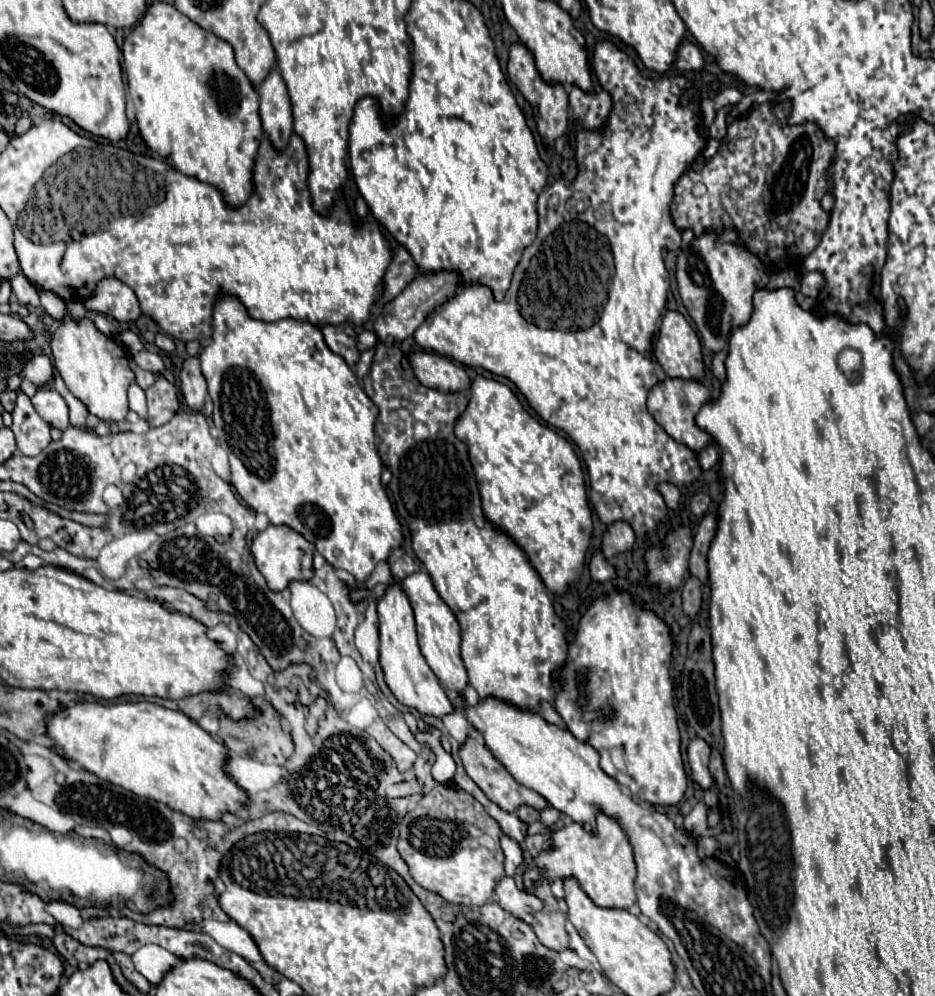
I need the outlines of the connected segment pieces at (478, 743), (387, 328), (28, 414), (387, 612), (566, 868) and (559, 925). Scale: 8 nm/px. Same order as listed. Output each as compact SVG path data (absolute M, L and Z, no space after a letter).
M468 736L468 740L464 742L464 746L460 748L460 758L462 764L466 768L466 774L480 786L480 790L494 802L498 804L502 810L506 812L516 812L518 806L532 806L536 810L544 810L546 808L546 800L538 794L532 792L530 788L524 788L522 784L518 784L516 780L512 780L512 776L508 776L508 772L504 772L504 766L492 756L492 752L488 752L488 748L484 748L484 740L482 736Z
M438 272L438 274L424 274L424 276L416 276L416 280L412 280L412 284L408 284L408 288L404 288L404 292L400 292L400 296L396 296L392 302L388 302L382 310L382 314L376 318L374 322L374 332L380 340L394 344L394 342L402 342L404 338L412 336L416 332L416 328L428 318L428 314L448 302L456 290L458 290L458 274L454 272Z
M18 394L18 404L12 412L12 418L12 432L16 436L18 450L24 456L36 456L52 442L50 426L38 416L26 394Z
M392 584L386 590L386 596L380 598L378 622L380 622L380 666L384 670L384 680L392 690L392 694L396 696L396 700L408 708L418 710L420 714L430 714L436 718L444 718L446 714L452 714L454 706L450 698L446 696L436 674L430 670L430 666L426 664L418 648L412 606L398 584Z
M600 814L596 820L596 834L586 832L580 824L572 822L556 832L552 832L552 846L542 850L538 856L532 858L528 868L524 870L524 888L530 890L542 880L566 880L576 878L580 888L588 894L588 898L600 908L618 908L628 910L636 902L634 894L634 878L636 878L636 864L632 858L632 848L622 832L620 824Z
M548 882L536 886L534 894L544 902L542 910L534 914L532 930L536 932L538 940L550 948L550 950L566 950L568 948L568 934L564 930L566 924L566 914L560 912L556 898L550 892Z

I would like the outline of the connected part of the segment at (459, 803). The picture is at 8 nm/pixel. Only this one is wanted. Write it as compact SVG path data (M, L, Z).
M440 786L430 794L424 794L422 800L414 810L410 810L400 822L400 836L398 836L398 852L402 860L408 864L410 876L426 890L440 894L450 904L462 906L482 906L486 904L500 878L504 876L504 854L500 850L500 826L494 818L486 814L482 804L474 800L468 792L456 790L452 786Z

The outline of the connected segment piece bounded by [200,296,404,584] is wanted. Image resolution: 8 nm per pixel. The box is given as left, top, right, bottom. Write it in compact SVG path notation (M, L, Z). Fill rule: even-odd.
M224 296L216 302L214 308L214 324L212 324L212 344L208 344L202 354L200 354L200 364L202 364L202 374L208 382L208 394L214 400L214 424L218 428L218 438L220 438L220 446L226 450L228 458L230 458L230 466L232 466L232 486L236 488L236 492L242 496L242 500L260 514L266 514L270 518L270 524L274 526L288 526L294 532L300 532L306 540L312 540L316 546L316 552L322 554L326 558L328 564L332 564L336 570L346 570L352 572L352 576L358 580L358 584L368 582L370 574L374 572L376 564L382 560L388 560L394 548L400 548L404 542L404 534L402 534L402 526L394 514L394 508L390 504L390 498L386 494L386 488L380 482L380 474L382 474L382 460L376 448L376 432L374 432L374 424L376 424L376 414L378 408L376 404L364 394L364 390L360 388L354 372L348 368L348 364L344 362L342 356L334 354L326 342L324 336L320 332L318 326L312 326L308 322L300 322L300 320L280 320L280 322L258 322L252 320L246 312L246 308L230 296Z

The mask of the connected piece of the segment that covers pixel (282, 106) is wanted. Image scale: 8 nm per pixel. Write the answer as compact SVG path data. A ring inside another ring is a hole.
M272 70L258 86L258 96L262 128L276 148L284 148L292 136L292 104L278 70Z

